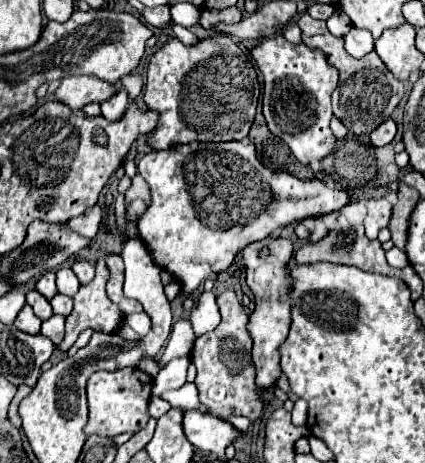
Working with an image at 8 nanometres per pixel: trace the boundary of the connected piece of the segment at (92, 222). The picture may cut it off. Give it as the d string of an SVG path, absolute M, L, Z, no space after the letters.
M93 206L89 208L85 214L73 218L67 222L67 228L77 232L79 236L85 236L85 238L95 238L99 226L103 222L103 210L99 206Z

